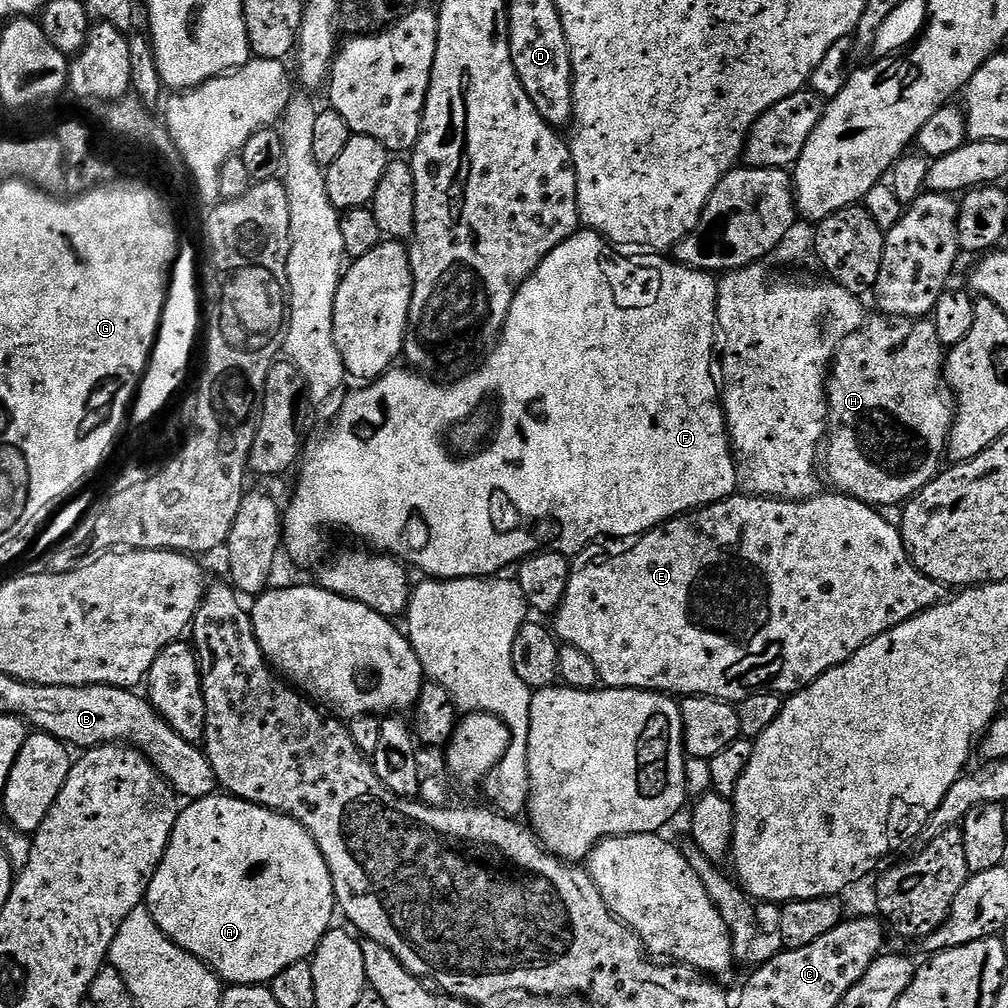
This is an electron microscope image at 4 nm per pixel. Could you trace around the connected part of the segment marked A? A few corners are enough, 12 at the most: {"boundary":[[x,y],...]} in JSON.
{"boundary":[[217,794],[146,906],[232,986],[308,960],[338,912],[312,835]]}

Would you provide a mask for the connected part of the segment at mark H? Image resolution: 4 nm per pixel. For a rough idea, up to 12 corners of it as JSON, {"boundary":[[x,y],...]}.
{"boundary":[[869,315],[828,374],[822,472],[877,510],[945,467],[931,319]]}

